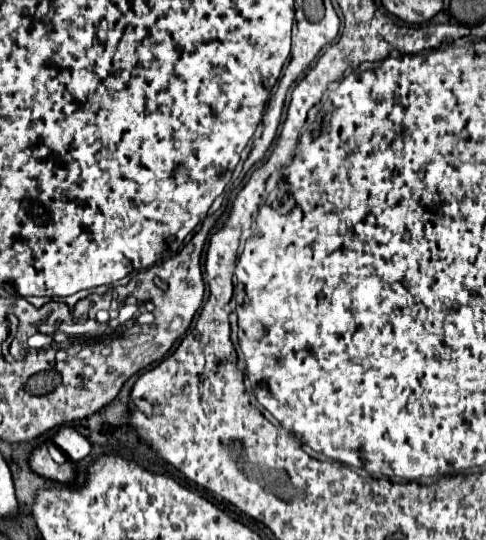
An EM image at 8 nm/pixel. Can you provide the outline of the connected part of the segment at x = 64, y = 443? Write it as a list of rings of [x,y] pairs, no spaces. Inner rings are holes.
[[[63,426],[57,430],[53,436],[53,442],[75,462],[85,458],[91,452],[91,444],[73,428],[73,426]]]

